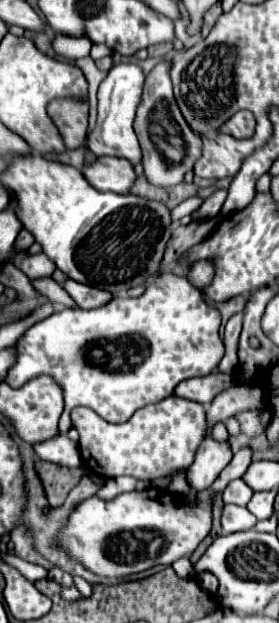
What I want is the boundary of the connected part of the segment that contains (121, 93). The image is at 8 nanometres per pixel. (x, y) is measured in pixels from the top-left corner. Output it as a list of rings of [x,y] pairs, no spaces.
[[[115,64],[99,86],[99,116],[97,128],[87,136],[87,148],[97,156],[127,158],[137,164],[141,160],[141,146],[133,132],[133,120],[137,106],[141,104],[145,88],[145,72],[139,64]]]

